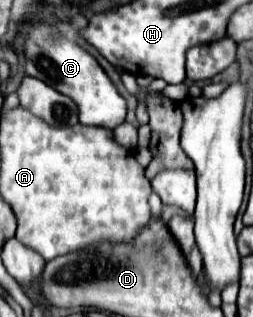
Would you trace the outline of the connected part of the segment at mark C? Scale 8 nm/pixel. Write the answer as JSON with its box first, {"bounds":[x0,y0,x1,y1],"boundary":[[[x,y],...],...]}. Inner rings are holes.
{"bounds":[26,23,126,129],"boundary":[[[36,23],[30,27],[30,37],[26,41],[26,73],[30,77],[42,79],[62,95],[70,97],[78,107],[78,119],[82,125],[100,125],[114,129],[124,123],[126,117],[126,100],[112,85],[110,77],[96,63],[96,59],[86,53],[76,43],[64,39],[54,27]]]}

